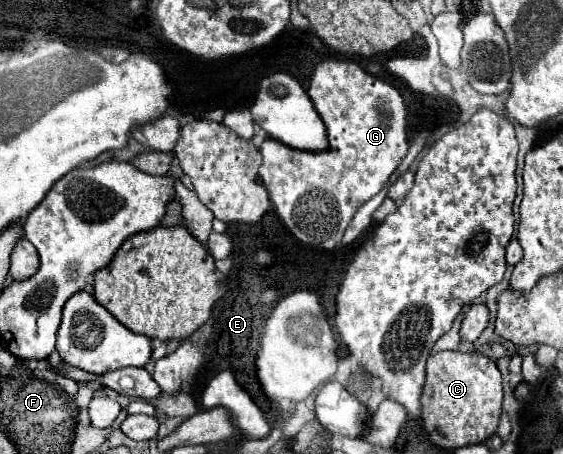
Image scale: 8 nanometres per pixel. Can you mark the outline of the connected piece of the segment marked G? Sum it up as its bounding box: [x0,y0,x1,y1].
[259,61,409,249]

